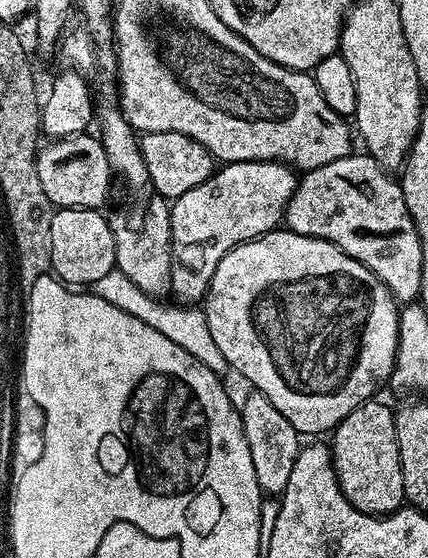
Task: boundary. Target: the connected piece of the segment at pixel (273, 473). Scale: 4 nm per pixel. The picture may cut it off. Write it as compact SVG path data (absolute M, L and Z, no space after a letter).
M251 391L251 394L244 399L243 405L239 409L239 418L243 420L243 430L245 431L245 443L249 443L249 455L253 455L253 471L257 471L257 483L263 488L264 494L281 495L285 491L285 483L289 483L289 475L293 472L293 463L297 463L297 455L301 448L301 435L257 391Z

